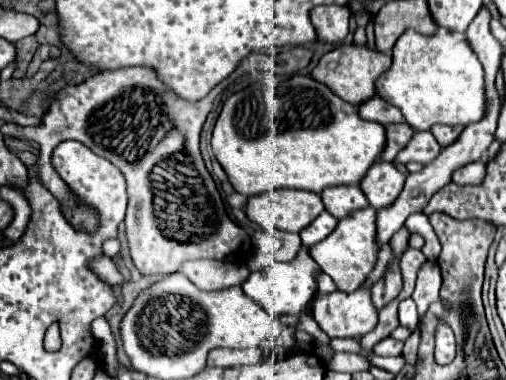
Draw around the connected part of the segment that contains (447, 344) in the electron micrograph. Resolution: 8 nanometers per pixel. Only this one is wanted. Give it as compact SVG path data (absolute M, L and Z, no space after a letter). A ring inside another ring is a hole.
M441 322L435 332L435 360L439 364L449 364L449 362L453 362L455 354L457 354L455 336L453 336L451 328Z

